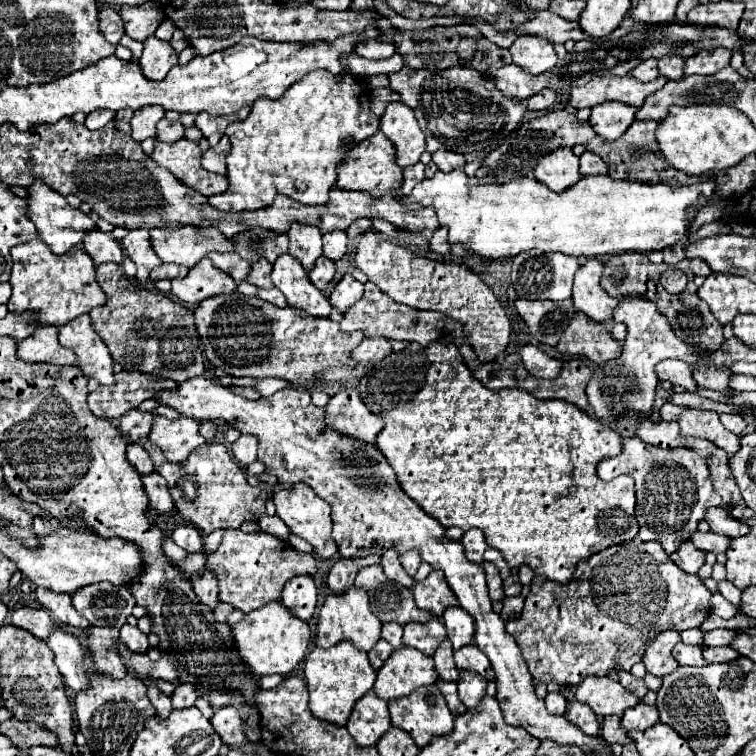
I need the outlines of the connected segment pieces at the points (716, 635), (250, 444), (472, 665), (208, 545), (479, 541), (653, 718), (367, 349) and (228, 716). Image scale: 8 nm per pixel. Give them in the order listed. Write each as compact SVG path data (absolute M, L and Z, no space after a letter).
M709 630L709 632L703 632L703 638L701 638L701 646L727 646L733 636L737 632L733 630Z
M241 434L239 440L235 444L231 444L231 450L233 450L233 456L237 458L237 462L245 468L257 460L257 438L249 436L249 434Z
M467 644L465 648L455 650L453 656L455 656L455 664L459 670L471 670L471 672L485 676L487 680L493 680L493 670L491 670L489 660L475 644Z
M215 530L205 536L205 554L211 554L211 552L217 550L224 532L225 530Z
M479 528L467 530L459 542L463 544L465 554L467 554L467 558L469 558L471 562L481 562L481 560L483 560L483 552L487 550L487 544L485 544L483 532L481 532Z
M639 702L635 708L625 710L625 714L623 714L623 718L621 718L621 726L623 726L625 730L647 730L647 728L651 728L657 720L659 720L657 708Z
M385 338L363 340L357 348L353 348L353 360L357 362L377 362L383 360L391 352L391 344Z
M225 706L215 710L213 718L211 718L213 728L217 730L217 734L221 736L221 740L229 746L247 746L251 744L245 736L243 730L243 720L239 716L239 712L233 706Z

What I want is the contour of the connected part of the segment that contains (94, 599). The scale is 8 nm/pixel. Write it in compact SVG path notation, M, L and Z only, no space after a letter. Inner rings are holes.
M101 582L73 592L75 610L89 620L93 626L115 626L121 628L135 606L135 598L127 588Z

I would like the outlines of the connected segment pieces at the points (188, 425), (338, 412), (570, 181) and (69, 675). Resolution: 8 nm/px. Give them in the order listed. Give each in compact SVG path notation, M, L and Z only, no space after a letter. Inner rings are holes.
M155 416L149 440L151 444L159 446L165 458L173 464L185 462L189 452L205 442L205 438L199 434L199 422L187 416L181 416L177 420Z
M343 388L329 398L325 408L325 424L341 434L355 436L365 442L375 442L377 432L385 426L383 420L369 412L369 408L361 402L355 388Z
M557 148L555 152L543 156L535 166L533 176L553 192L571 188L583 178L579 172L579 158L571 152L571 148Z
M53 632L47 638L47 644L55 652L55 664L63 676L65 686L73 694L85 692L85 688L89 688L89 674L85 666L87 652L81 642L73 634Z

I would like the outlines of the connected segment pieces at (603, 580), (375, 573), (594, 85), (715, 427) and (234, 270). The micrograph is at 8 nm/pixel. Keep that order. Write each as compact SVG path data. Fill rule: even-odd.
M631 540L597 552L589 560L581 560L569 584L553 584L545 576L535 576L523 612L519 618L509 620L505 628L519 644L535 684L555 680L557 684L577 686L589 676L607 676L615 666L629 670L635 662L641 662L649 640L657 632L699 628L711 610L709 598L711 592L703 586L701 578L673 564L661 544Z
M379 564L361 568L355 584L367 590L371 612L381 622L397 622L405 626L407 622L427 622L433 616L431 612L417 608L411 590L401 584L395 586L395 580L389 580Z
M601 76L589 80L585 86L571 88L571 104L577 104L577 108L591 108L607 100L617 100L639 108L643 100L659 90L665 82L665 76L659 76L647 84L635 80L633 76Z
M665 402L661 406L661 420L671 420L675 418L677 424L681 426L683 436L695 436L695 438L705 438L713 442L715 446L723 448L727 454L735 454L741 448L741 438L733 432L729 432L721 422L717 412L709 410L695 410L695 408L679 408L671 406Z
M209 252L207 256L217 268L221 268L223 272L227 272L229 276L233 276L237 282L245 280L249 270L251 270L251 264L247 260L243 260L241 256L237 256L235 252Z

